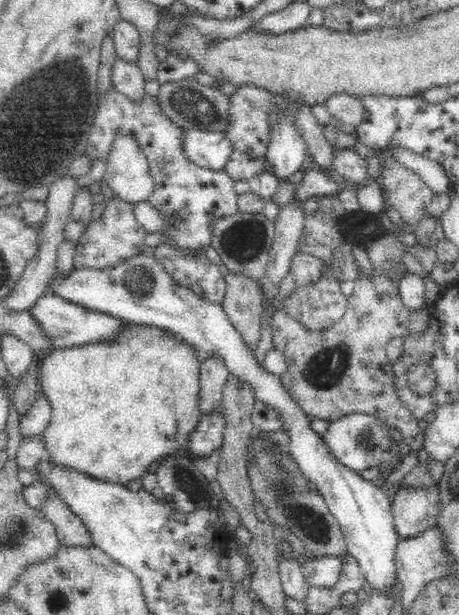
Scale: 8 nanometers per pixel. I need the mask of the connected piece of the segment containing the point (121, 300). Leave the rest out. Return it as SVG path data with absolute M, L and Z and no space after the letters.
M142 253L103 270L75 268L64 279L52 279L48 291L66 301L132 324L167 330L204 355L222 359L229 374L250 387L257 400L278 412L278 418L282 420L280 430L284 430L290 439L285 450L292 456L302 475L323 495L328 510L338 520L348 544L348 555L360 566L362 574L371 584L372 593L390 595L390 591L397 585L394 559L400 541L393 525L392 499L371 480L364 479L358 471L352 471L336 459L322 434L310 427L310 417L300 407L293 391L290 392L282 385L280 377L258 365L254 349L244 343L242 335L223 311L223 305L210 303L178 286L156 258Z

